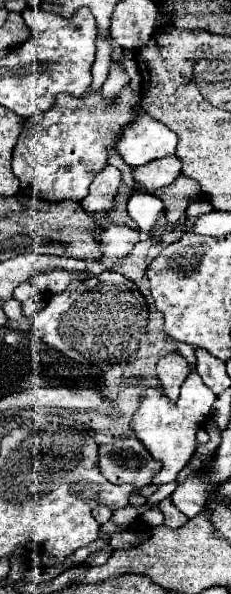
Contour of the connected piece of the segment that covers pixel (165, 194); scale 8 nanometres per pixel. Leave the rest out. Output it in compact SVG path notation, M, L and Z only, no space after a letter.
M178 175L168 187L162 187L162 189L156 189L156 191L146 191L146 189L142 189L142 185L136 185L136 191L152 193L158 199L162 199L166 219L172 225L186 219L186 209L188 209L190 203L194 203L198 199L204 199L200 183L192 181L186 175Z

